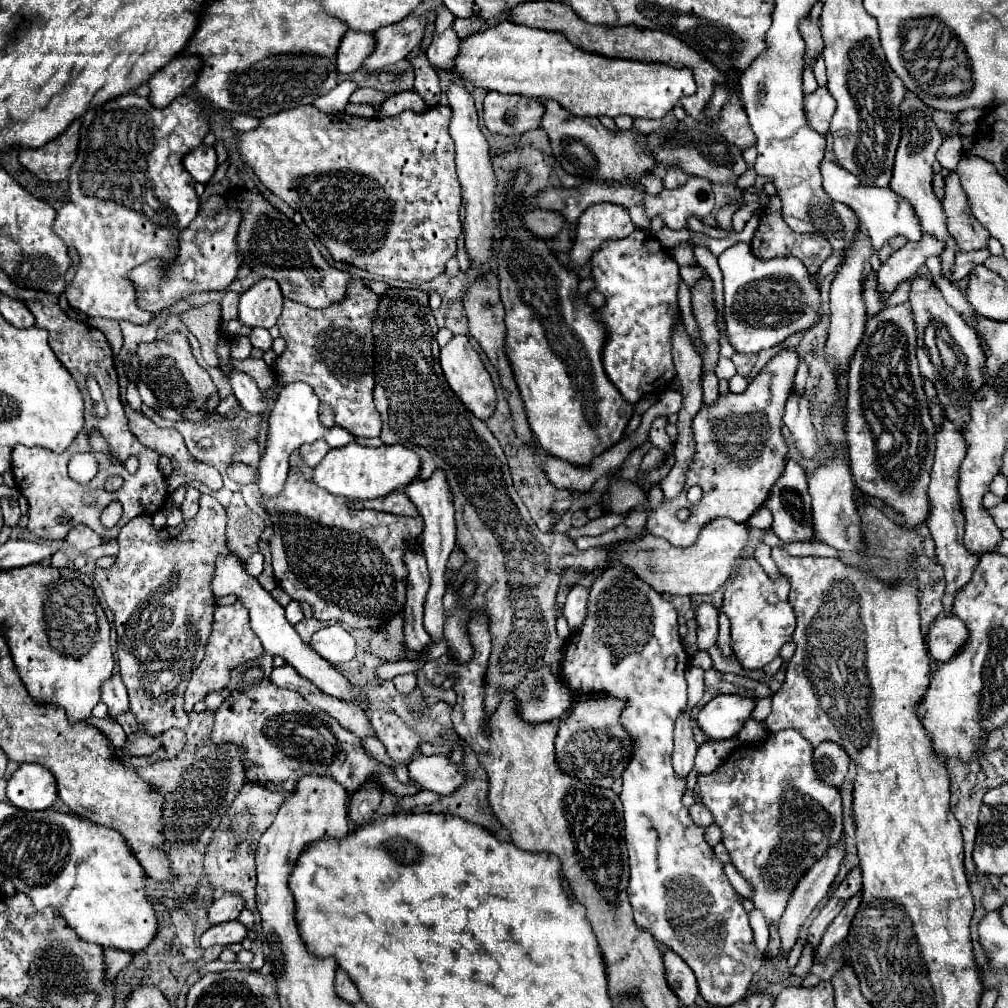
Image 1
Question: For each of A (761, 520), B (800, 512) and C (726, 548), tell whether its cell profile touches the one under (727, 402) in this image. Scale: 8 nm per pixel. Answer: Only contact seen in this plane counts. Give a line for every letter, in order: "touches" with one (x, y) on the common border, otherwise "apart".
A: touches (753, 513)
B: touches (775, 481)
C: touches (698, 532)

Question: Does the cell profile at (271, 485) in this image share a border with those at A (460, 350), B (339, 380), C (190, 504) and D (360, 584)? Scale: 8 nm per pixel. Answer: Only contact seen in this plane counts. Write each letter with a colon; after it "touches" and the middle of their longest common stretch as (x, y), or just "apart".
A: apart
B: touches (304, 383)
C: apart
D: touches (281, 491)

